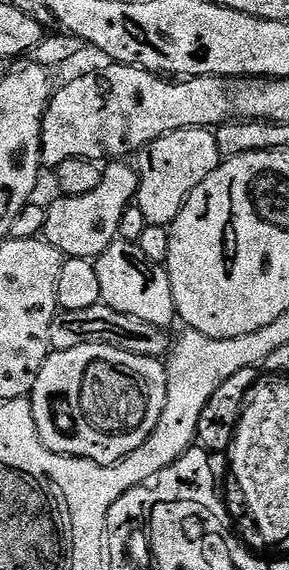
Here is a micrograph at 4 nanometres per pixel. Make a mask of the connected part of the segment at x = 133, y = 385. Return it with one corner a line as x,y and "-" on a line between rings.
110,345
52,351
30,396
34,425
46,449
111,467
154,433
167,388
168,373
159,359
138,357

